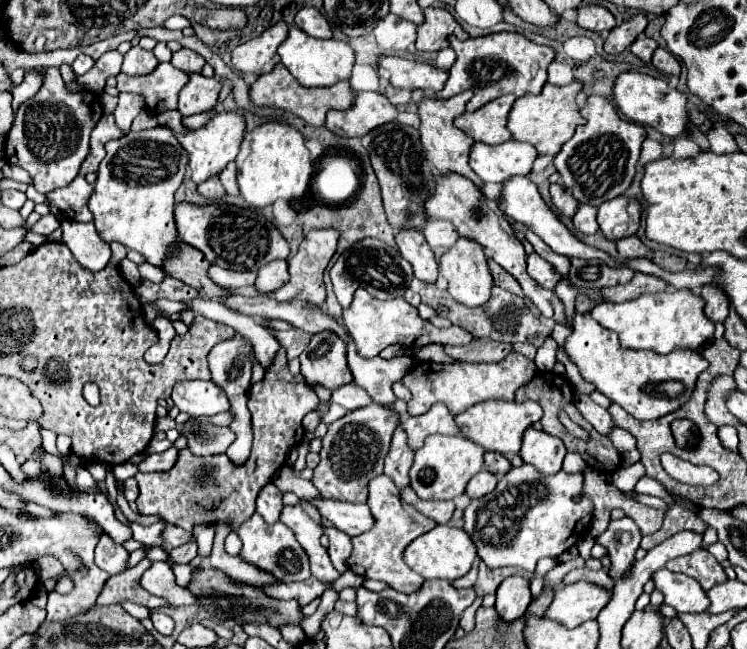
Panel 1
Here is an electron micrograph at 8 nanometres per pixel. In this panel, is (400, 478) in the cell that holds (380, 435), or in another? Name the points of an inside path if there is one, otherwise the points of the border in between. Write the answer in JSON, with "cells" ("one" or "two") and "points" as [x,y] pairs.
{"cells":"two","points":[[384,474],[385,458],[388,454],[388,451],[390,450],[392,435],[395,433],[397,422],[400,419]]}

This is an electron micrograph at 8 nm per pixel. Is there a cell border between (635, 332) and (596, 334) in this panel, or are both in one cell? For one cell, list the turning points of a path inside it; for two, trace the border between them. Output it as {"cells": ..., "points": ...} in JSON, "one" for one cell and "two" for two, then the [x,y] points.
{"cells":"two","points":[[590,312],[590,315],[602,327],[617,333],[623,348],[629,350],[650,350],[660,355],[667,355],[676,349],[702,351]]}

